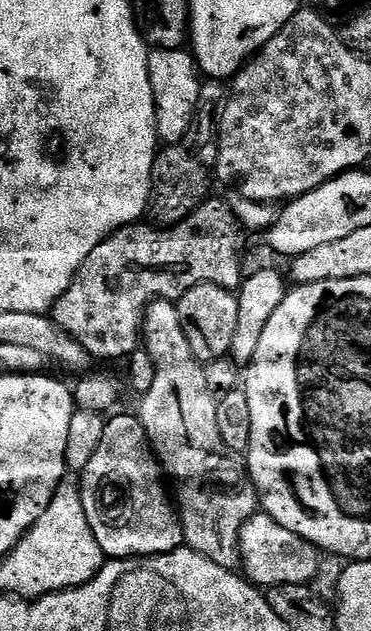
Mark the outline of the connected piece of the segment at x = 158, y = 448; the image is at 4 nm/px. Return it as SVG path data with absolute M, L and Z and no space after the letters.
M155 299L147 304L143 316L141 343L149 357L153 357L155 386L153 393L142 396L143 408L137 411L137 418L147 430L151 450L173 488L173 502L183 525L183 542L191 550L201 553L201 557L222 567L234 568L240 562L239 534L245 521L249 521L251 515L256 514L260 506L259 496L255 484L251 482L251 472L247 469L244 456L231 451L222 440L217 427L216 394L206 385L204 364L200 363L198 357L189 349L185 329L181 329L178 306L172 300Z

